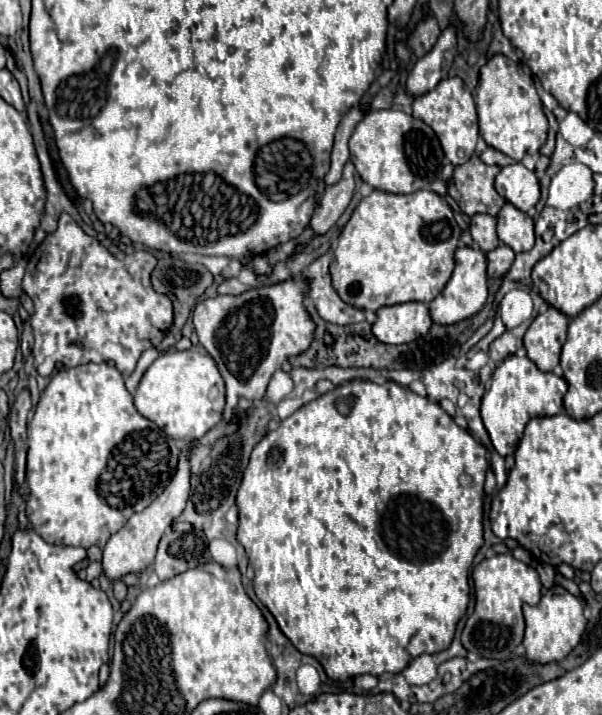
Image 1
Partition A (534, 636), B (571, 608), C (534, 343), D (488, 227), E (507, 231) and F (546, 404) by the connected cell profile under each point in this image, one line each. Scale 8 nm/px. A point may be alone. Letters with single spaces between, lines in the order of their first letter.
A B
C
D
E
F

